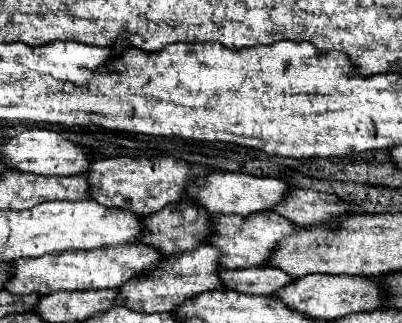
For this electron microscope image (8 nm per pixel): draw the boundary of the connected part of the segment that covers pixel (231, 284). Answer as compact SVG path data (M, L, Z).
M240 269L240 271L224 271L224 283L232 291L248 293L248 295L272 295L278 293L284 285L290 285L294 279L282 269Z

